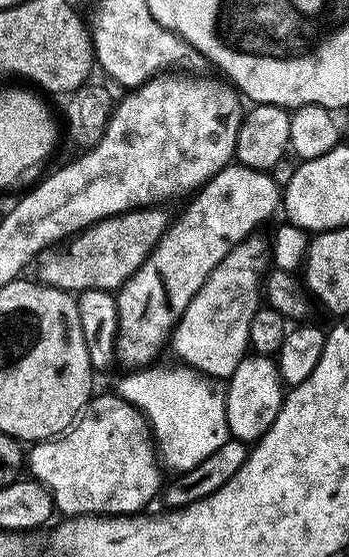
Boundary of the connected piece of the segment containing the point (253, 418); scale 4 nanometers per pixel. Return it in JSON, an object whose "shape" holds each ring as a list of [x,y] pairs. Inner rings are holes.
{"shape":[[[247,356],[237,364],[225,386],[227,429],[232,439],[254,444],[271,428],[283,407],[285,383],[279,377],[276,359],[271,356]]]}

